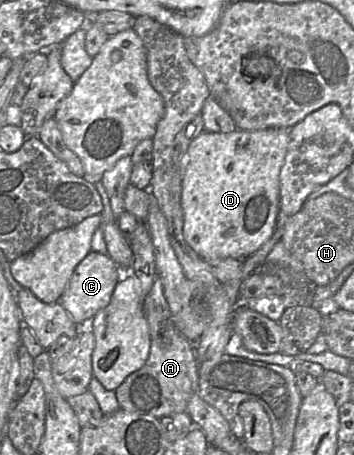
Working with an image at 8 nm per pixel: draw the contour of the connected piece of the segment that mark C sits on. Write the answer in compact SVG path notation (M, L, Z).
M90 251L76 266L62 293L59 303L78 326L87 328L92 319L110 303L114 289L122 276L122 270L107 253Z

